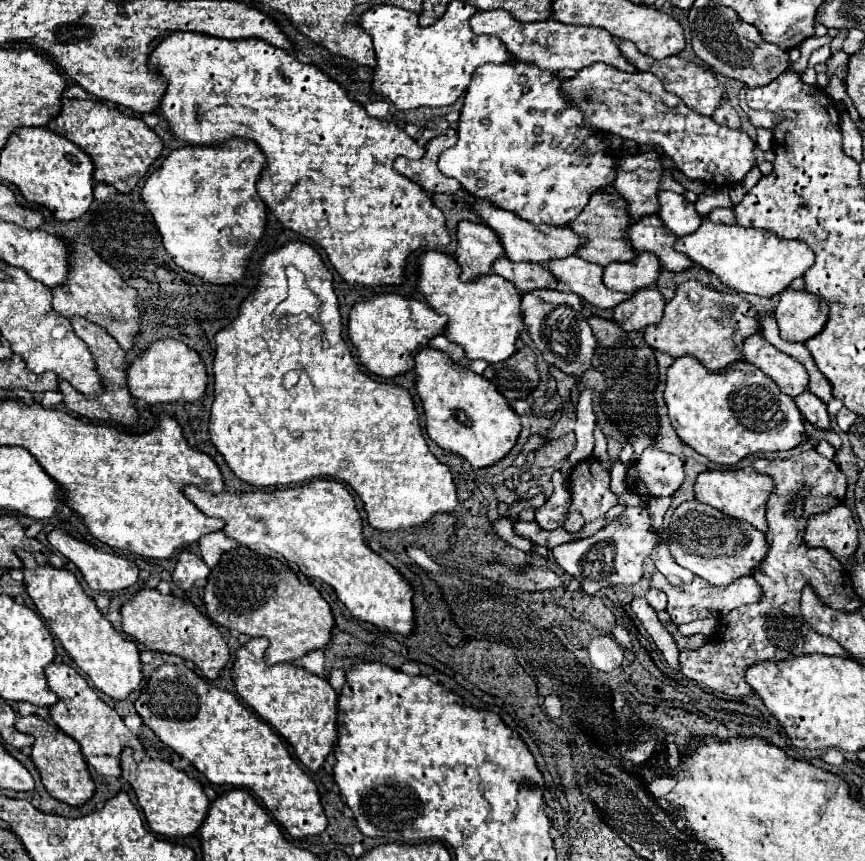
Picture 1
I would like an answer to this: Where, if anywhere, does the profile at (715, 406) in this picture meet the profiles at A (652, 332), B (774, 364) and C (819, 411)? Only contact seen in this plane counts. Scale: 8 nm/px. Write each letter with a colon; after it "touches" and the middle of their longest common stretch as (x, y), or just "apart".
A: touches (704, 365)
B: touches (768, 377)
C: touches (798, 408)

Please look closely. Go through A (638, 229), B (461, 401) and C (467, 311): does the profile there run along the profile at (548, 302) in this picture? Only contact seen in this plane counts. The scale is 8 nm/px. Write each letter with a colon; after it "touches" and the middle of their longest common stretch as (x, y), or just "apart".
A: apart
B: apart
C: touches (521, 311)

